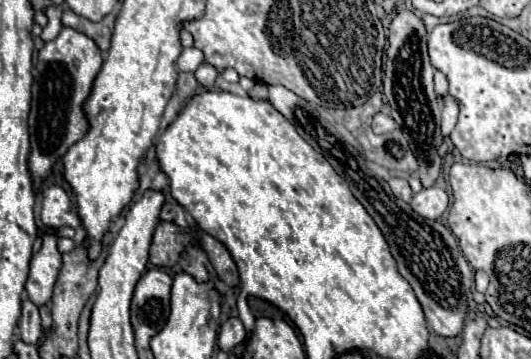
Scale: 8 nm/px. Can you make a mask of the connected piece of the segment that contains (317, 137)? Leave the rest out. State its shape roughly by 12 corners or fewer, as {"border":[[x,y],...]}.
{"border":[[269,102],[383,232],[427,326],[459,336],[473,268],[443,222],[393,196],[311,102]]}

